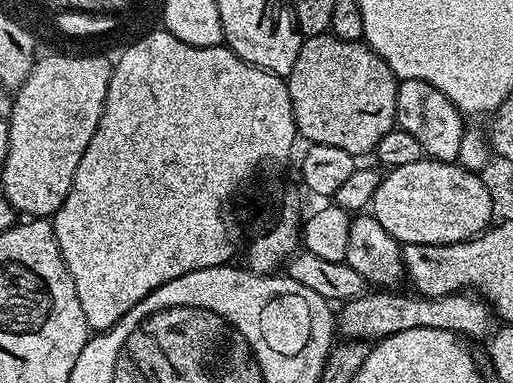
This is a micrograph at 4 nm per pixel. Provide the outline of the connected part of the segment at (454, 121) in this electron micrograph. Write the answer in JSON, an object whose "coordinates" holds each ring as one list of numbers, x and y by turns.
{"coordinates":[[405,78,399,82,396,127,415,137,426,157,433,158,436,162,455,162,461,152,461,140,465,133,463,122,465,122,464,115,452,104,449,96,433,88,433,84,412,78]]}

